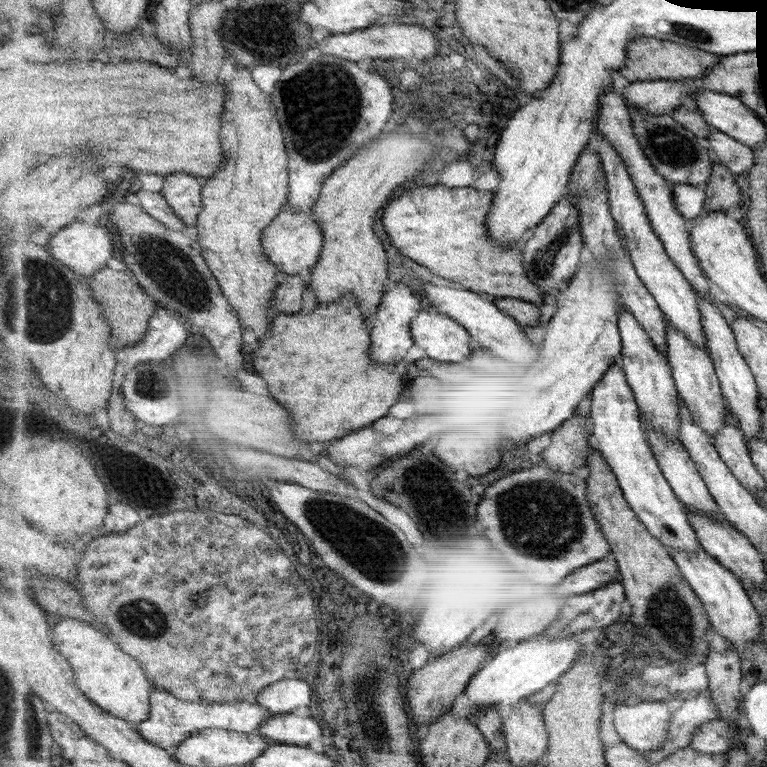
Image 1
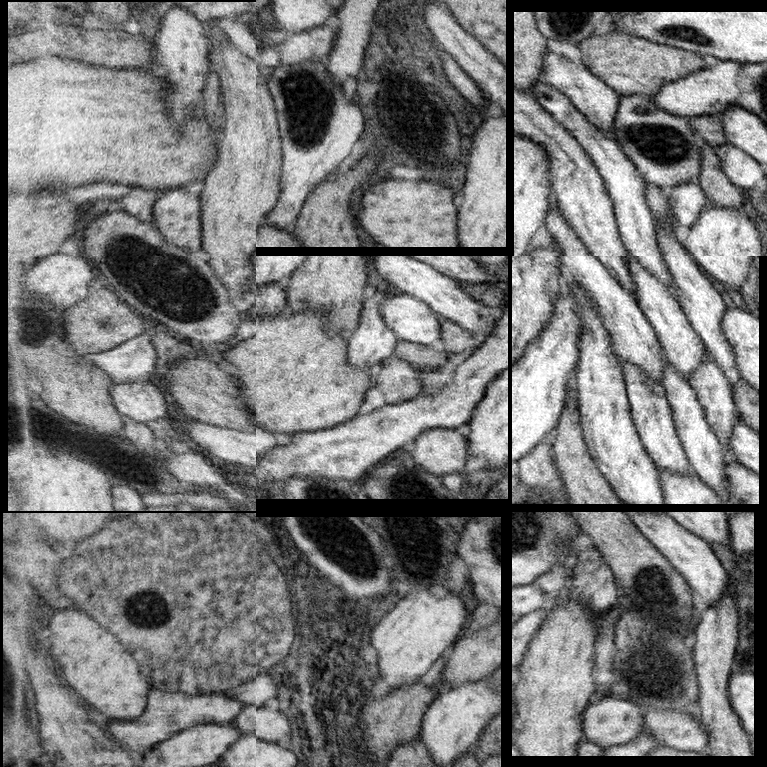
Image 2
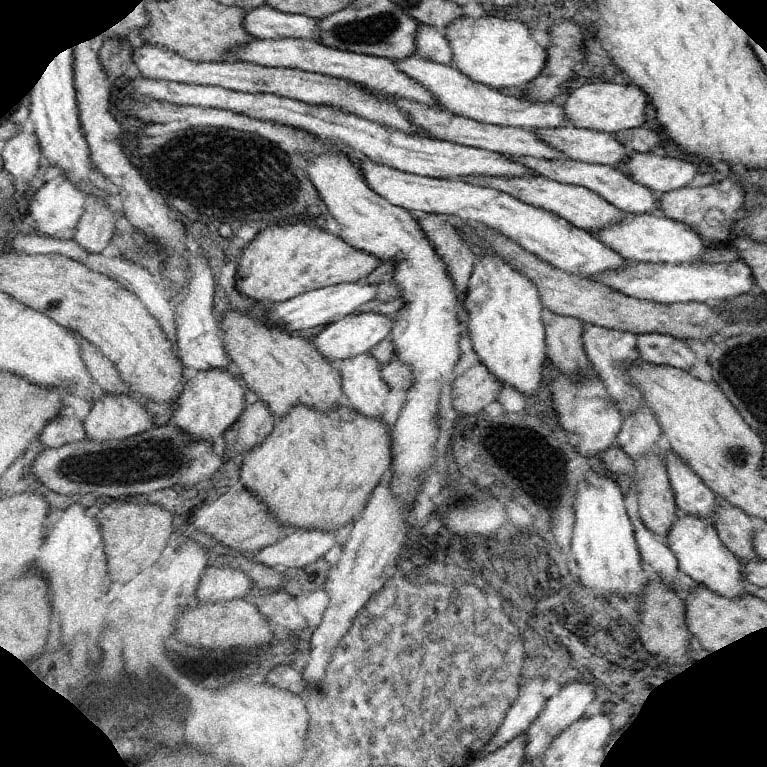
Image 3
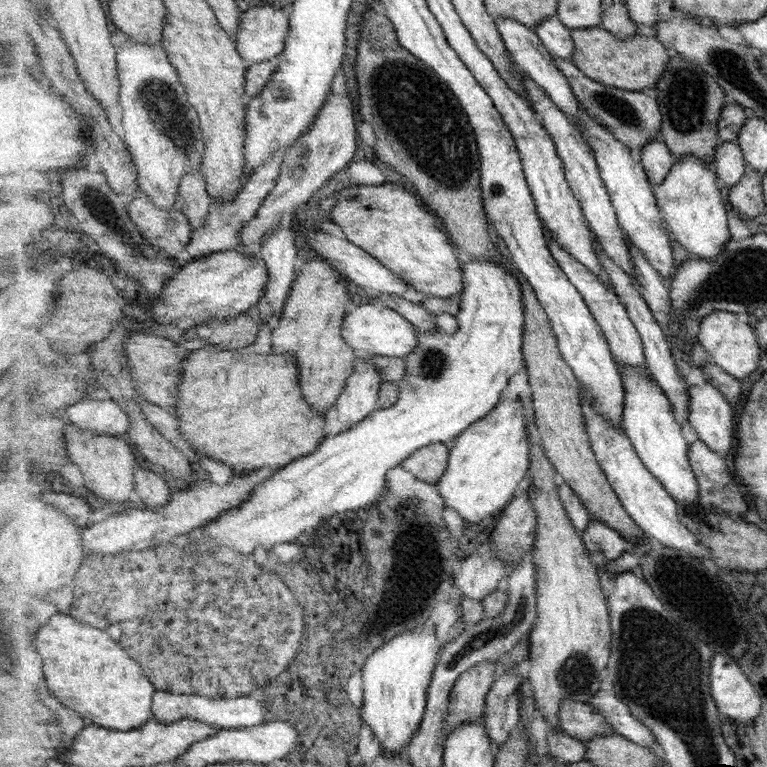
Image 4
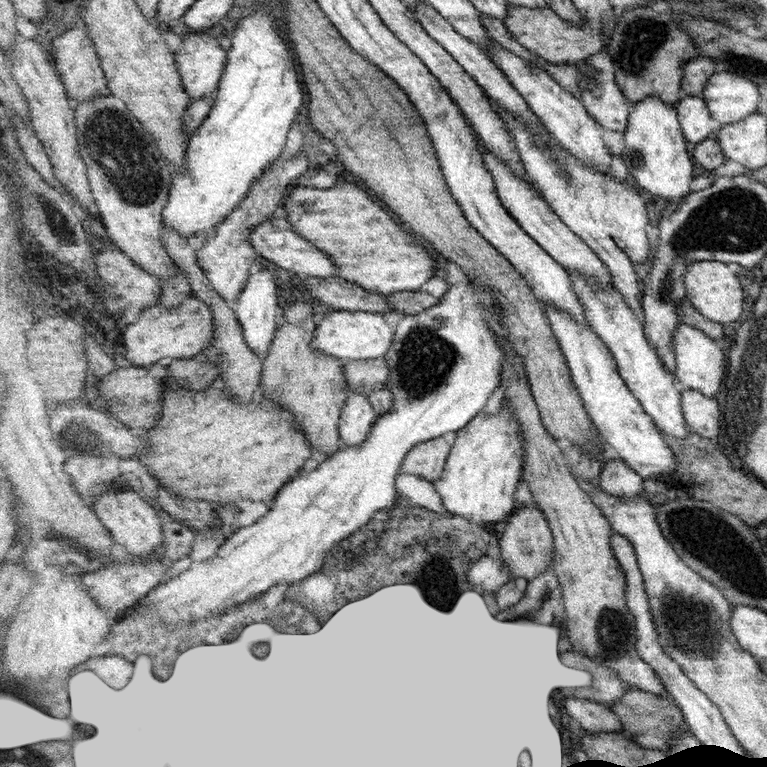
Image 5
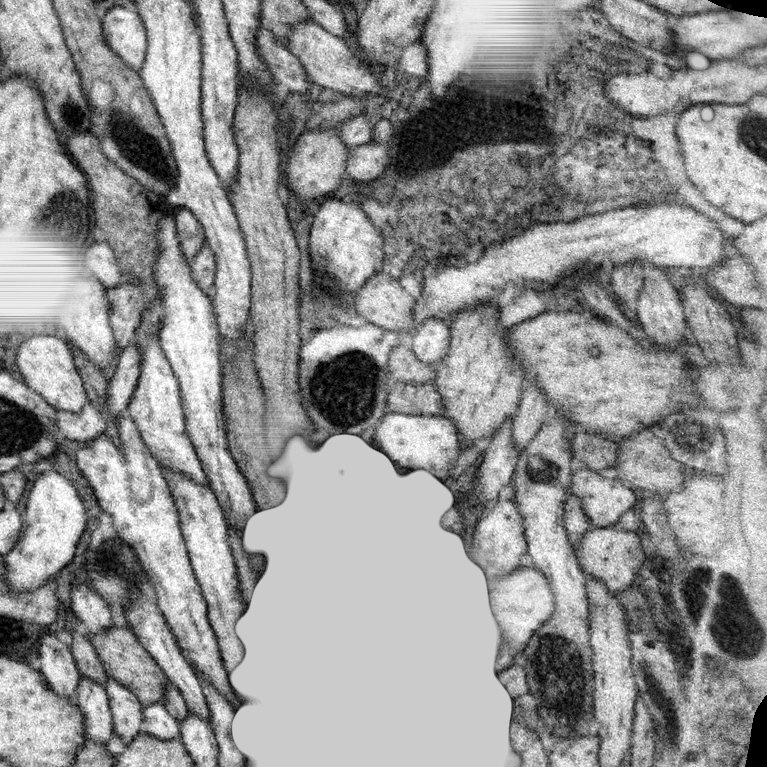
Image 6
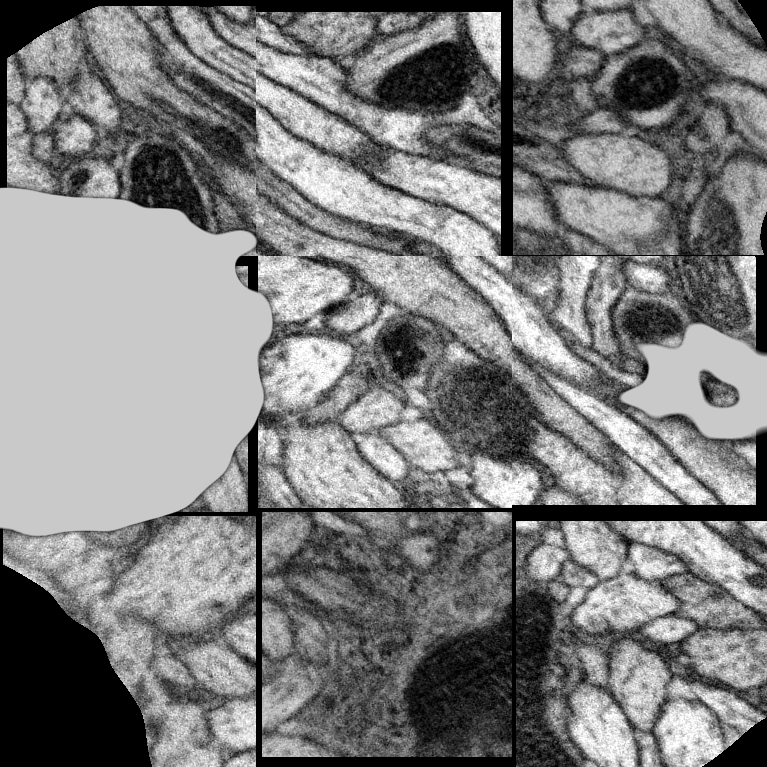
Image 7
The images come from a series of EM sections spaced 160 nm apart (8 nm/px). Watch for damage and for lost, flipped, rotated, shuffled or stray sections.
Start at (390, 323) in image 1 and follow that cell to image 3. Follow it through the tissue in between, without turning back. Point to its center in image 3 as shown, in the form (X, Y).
(365, 390)

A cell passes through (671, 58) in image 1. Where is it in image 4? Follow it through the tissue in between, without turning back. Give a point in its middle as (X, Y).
(634, 64)

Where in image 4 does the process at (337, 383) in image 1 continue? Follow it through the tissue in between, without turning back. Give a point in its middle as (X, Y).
(242, 408)

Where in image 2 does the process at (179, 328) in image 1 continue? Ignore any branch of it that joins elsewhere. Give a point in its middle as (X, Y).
(133, 363)

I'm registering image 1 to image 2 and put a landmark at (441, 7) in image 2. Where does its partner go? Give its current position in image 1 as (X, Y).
(463, 12)

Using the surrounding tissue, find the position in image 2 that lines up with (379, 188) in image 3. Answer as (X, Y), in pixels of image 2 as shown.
(523, 250)

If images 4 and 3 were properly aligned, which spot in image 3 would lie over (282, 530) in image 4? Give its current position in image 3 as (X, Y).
(417, 556)

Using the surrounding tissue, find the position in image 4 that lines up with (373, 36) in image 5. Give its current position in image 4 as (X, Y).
(422, 38)

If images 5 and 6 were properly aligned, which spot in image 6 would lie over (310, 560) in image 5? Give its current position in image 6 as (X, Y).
(511, 241)

